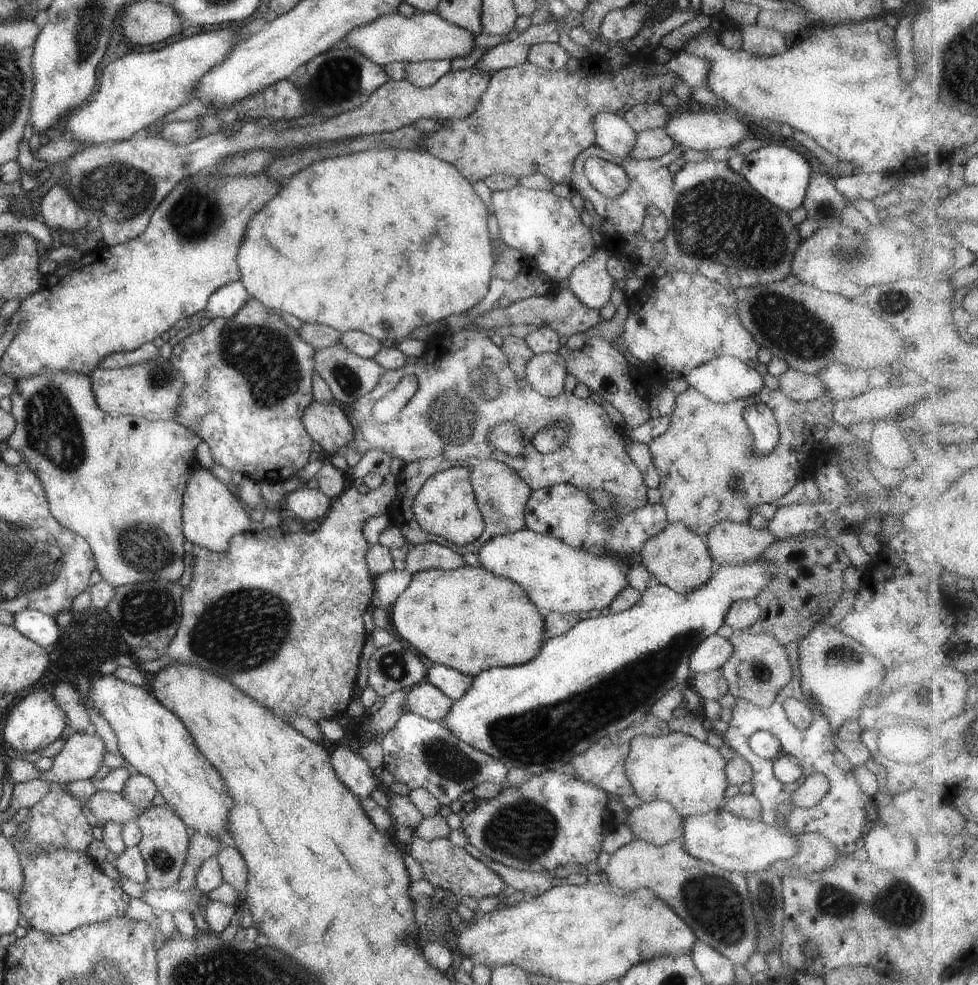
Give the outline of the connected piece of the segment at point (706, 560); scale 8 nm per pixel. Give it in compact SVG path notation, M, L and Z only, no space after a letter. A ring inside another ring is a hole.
M683 522L668 523L658 534L651 536L641 548L641 562L659 584L675 593L685 593L701 587L711 578L711 561L705 539L694 534Z

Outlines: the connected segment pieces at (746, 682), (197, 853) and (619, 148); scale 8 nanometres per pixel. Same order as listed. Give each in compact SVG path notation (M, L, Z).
M749 629L733 631L728 642L732 645L732 654L721 667L728 694L735 699L768 708L781 688L784 688L793 678L784 646L779 645L770 635L751 633Z
M195 830L189 836L186 858L179 879L172 885L172 888L179 891L185 891L187 888L195 886L198 871L204 861L217 856L221 850L219 838L201 835Z
M600 113L594 117L594 145L620 160L628 157L636 144L636 133L621 116L615 113Z

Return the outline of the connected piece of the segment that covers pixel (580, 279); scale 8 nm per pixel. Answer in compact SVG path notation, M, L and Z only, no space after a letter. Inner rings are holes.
M603 250L596 252L581 265L578 265L569 276L568 290L586 308L597 312L609 301L614 281L606 272L605 264L611 253Z

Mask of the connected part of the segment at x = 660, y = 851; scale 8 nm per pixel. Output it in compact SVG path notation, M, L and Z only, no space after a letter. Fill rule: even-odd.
M634 839L609 856L604 873L608 885L611 884L617 889L627 891L635 891L640 887L651 889L652 893L657 894L665 904L669 904L675 910L675 914L679 914L679 918L685 920L687 916L687 926L693 930L697 941L707 944L733 965L738 964L737 967L743 967L749 957L756 952L758 931L744 875L722 870L713 864L691 857L685 851L680 839L671 840L663 845L653 845Z

